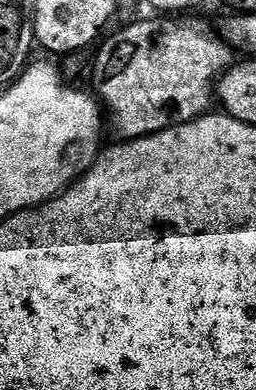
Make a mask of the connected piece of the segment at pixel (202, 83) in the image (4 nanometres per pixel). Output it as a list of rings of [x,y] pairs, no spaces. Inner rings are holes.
[[[186,18],[158,19],[162,20],[138,20],[120,29],[115,36],[107,35],[89,69],[89,87],[104,109],[109,131],[111,128],[122,142],[151,136],[160,130],[192,122],[197,116],[207,115],[211,111],[210,103],[213,105],[216,100],[218,77],[236,60],[230,45],[217,31],[210,32],[206,25],[196,20],[182,20]]]

